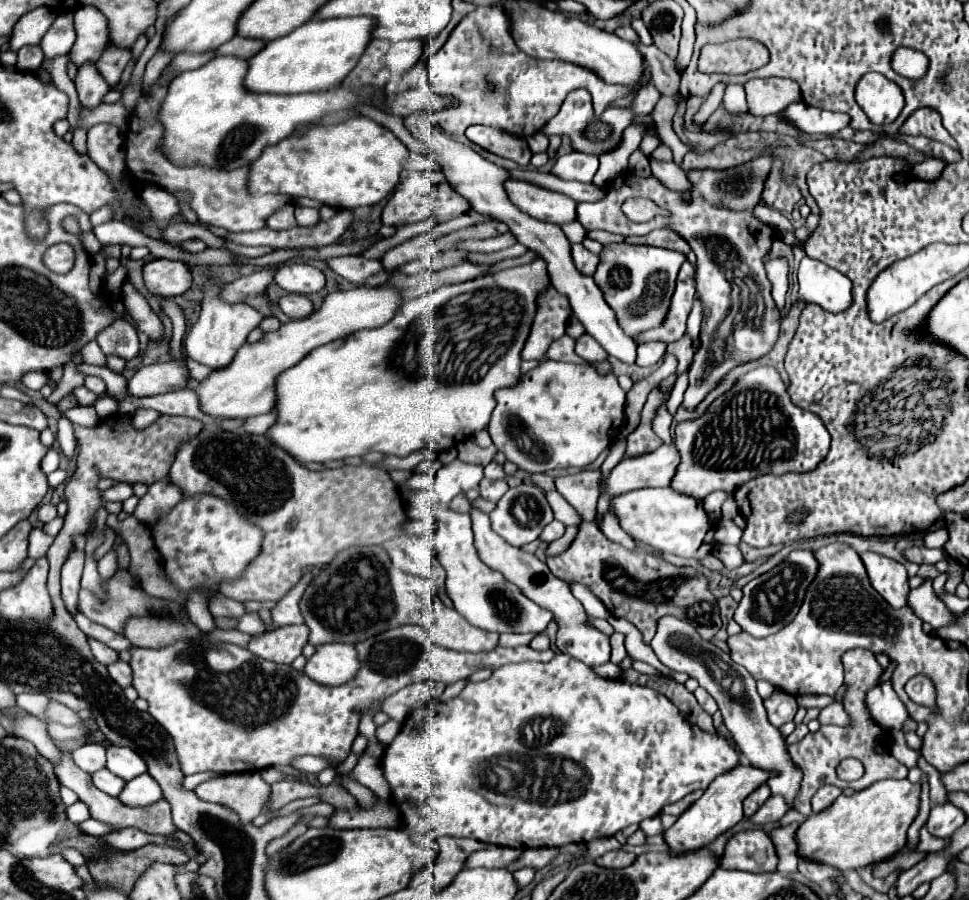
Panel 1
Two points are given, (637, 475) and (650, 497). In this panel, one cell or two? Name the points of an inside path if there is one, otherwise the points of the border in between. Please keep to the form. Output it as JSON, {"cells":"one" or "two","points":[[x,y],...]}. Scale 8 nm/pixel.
{"cells":"two","points":[[613,498],[619,496],[620,494],[631,492],[632,490],[639,490],[642,488],[649,487],[668,487],[670,485]]}

